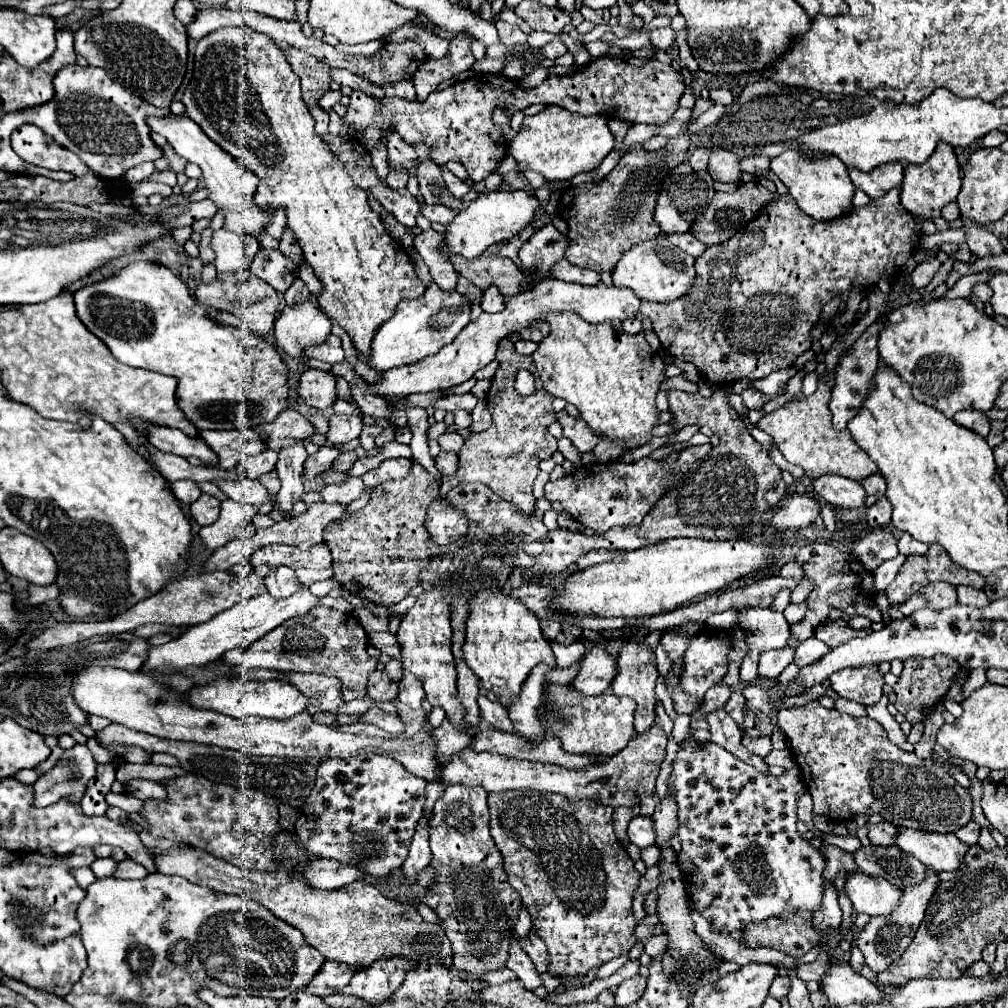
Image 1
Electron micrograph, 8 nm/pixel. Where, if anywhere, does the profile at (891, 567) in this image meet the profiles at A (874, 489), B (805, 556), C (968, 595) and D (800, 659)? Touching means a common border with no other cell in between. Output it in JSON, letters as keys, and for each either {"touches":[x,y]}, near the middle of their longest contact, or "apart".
{"A":"apart","B":{"touches":[873,582]},"C":"apart","D":"apart"}

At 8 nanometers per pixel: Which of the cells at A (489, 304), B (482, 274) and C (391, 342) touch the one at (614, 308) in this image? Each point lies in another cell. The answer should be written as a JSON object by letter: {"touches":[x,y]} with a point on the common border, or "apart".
{"A":{"touches":[499,311]},"B":{"touches":[512,295]},"C":{"touches":[429,355]}}

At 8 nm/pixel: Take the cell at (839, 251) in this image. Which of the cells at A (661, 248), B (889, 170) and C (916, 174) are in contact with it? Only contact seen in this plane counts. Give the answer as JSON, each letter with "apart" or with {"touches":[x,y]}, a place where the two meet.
{"A":{"touches":[678,296]},"B":{"touches":[885,193]},"C":{"touches":[904,208]}}

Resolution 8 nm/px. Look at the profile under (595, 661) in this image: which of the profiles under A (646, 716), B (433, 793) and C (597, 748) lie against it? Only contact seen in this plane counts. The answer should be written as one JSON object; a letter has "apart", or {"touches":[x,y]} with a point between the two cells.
{"A":{"touches":[614,676]},"B":"apart","C":{"touches":[586,694]}}

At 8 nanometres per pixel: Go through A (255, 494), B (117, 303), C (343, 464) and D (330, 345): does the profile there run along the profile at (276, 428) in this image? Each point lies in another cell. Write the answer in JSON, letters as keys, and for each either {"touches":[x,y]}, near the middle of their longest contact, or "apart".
{"A":"apart","B":{"touches":[269,421]},"C":"apart","D":"apart"}

